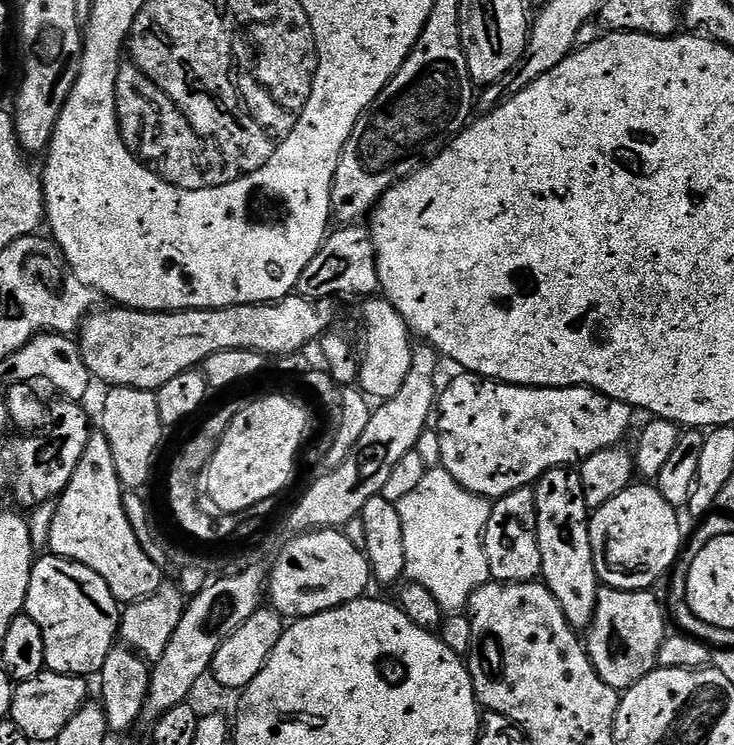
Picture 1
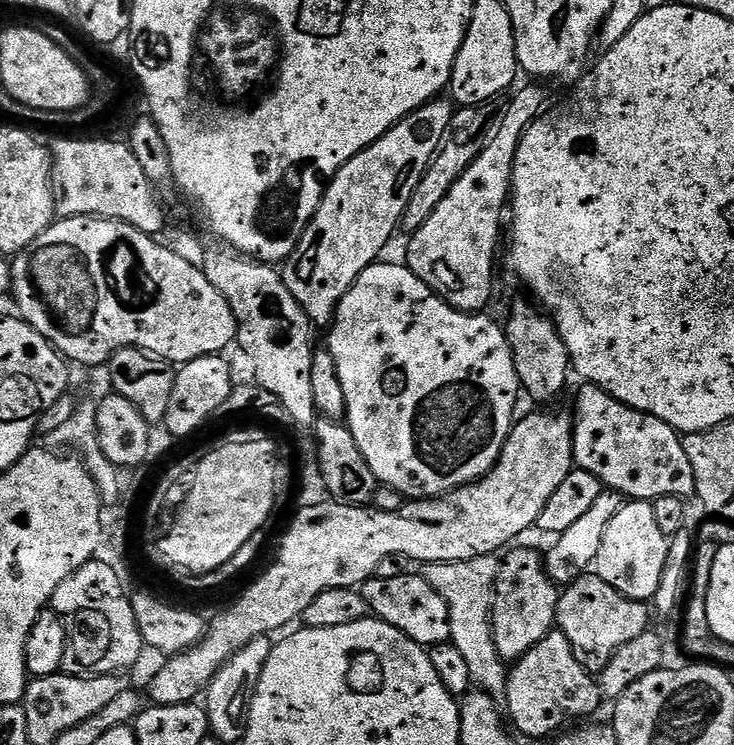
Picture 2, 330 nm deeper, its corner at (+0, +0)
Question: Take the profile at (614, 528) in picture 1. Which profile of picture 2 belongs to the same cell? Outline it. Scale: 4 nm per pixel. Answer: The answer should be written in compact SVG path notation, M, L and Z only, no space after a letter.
M628 500L620 507L618 514L610 518L610 526L606 526L606 534L602 534L602 547L598 550L598 558L594 565L595 575L610 582L610 586L626 594L626 598L651 601L662 582L662 570L666 570L669 543L669 537L664 536L662 529L658 527L658 517L654 514L652 503L647 500Z

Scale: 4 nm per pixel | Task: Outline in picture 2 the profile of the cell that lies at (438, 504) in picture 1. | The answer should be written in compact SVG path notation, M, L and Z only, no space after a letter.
M495 555L459 560L445 564L425 564L422 575L450 606L450 624L452 626L451 644L458 646L462 659L470 669L470 678L477 689L486 691L494 698L505 695L508 686L509 669L506 661L498 654L494 646L492 632L492 597L496 591L496 579L500 573L501 561Z

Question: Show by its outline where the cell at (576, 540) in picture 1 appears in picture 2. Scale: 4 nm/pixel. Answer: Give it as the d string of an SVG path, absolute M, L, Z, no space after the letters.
M520 300L516 305L512 308L512 317L509 318L508 324L506 323L506 331L508 333L508 344L512 347L512 357L514 358L514 364L516 369L518 370L518 378L520 379L520 387L526 393L527 399L528 396L532 400L537 400L537 405L540 406L548 406L551 400L556 400L560 395L564 392L564 387L568 384L568 372L570 376L570 369L572 368L572 357L568 355L568 351L566 350L566 346L562 342L562 338L560 337L560 331L556 329L556 322L552 319L551 315L545 314L535 303L527 304L526 301Z

